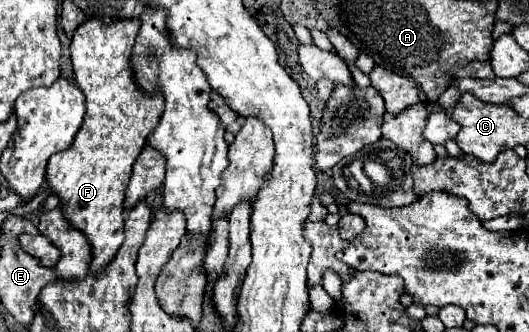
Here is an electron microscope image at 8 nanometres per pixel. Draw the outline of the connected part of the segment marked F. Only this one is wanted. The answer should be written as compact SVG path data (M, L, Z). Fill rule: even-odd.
M90 18L74 30L70 44L74 80L84 92L86 114L72 146L48 160L46 180L52 192L58 194L68 222L88 236L92 244L94 258L90 272L104 270L124 242L124 192L130 182L132 164L164 110L160 96L144 96L136 88L136 80L132 80L132 70L128 68L138 30L138 18L116 20L112 24Z

